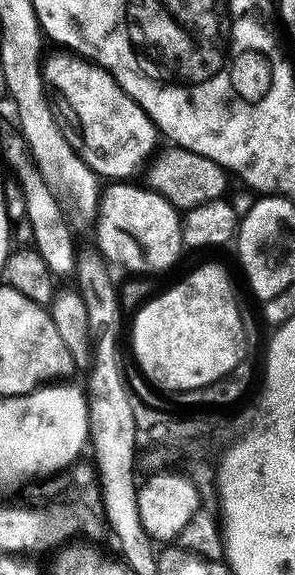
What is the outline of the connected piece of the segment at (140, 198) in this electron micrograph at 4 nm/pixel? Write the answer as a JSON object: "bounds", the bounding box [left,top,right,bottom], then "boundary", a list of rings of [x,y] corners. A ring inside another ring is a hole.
{"bounds":[97,180,183,276],"boundary":[[[117,180],[106,185],[103,190],[102,204],[98,207],[97,221],[99,220],[99,247],[114,267],[122,266],[125,272],[136,272],[141,276],[156,275],[156,270],[165,270],[177,262],[177,257],[183,251],[181,241],[182,215],[161,194],[146,188],[144,185],[132,186],[129,180]]]}

